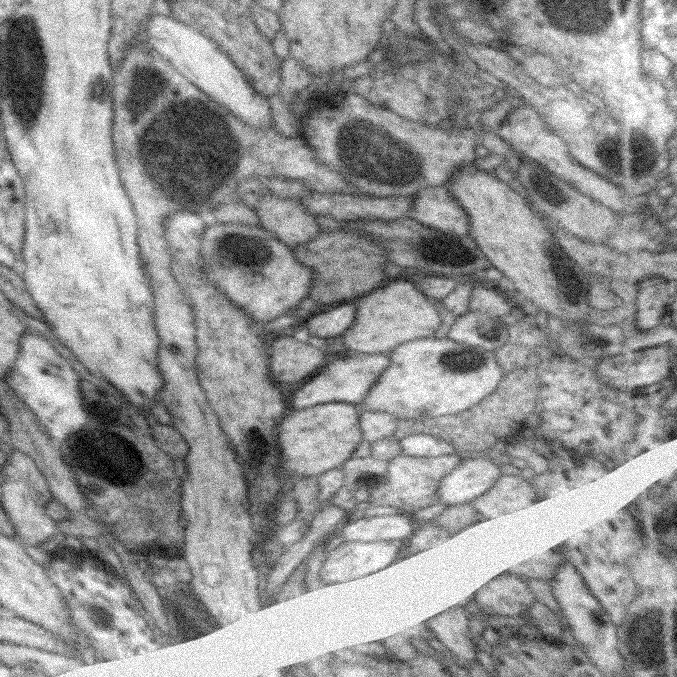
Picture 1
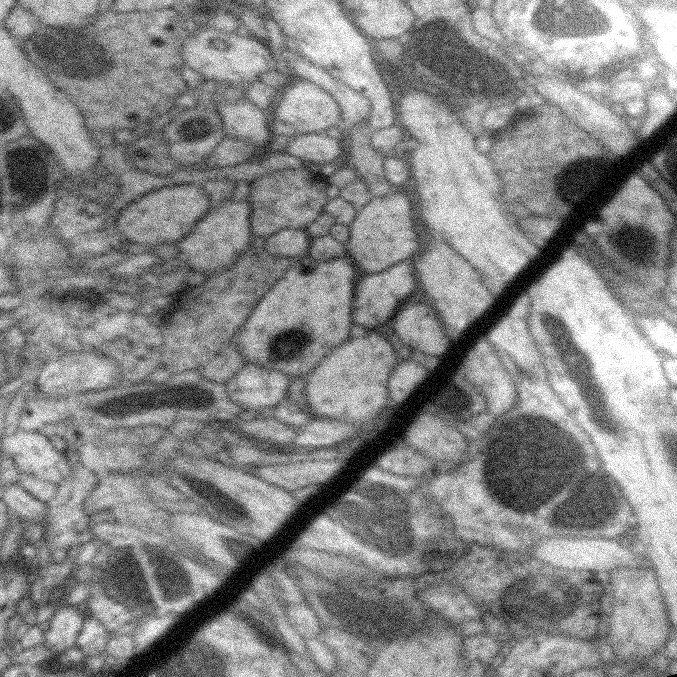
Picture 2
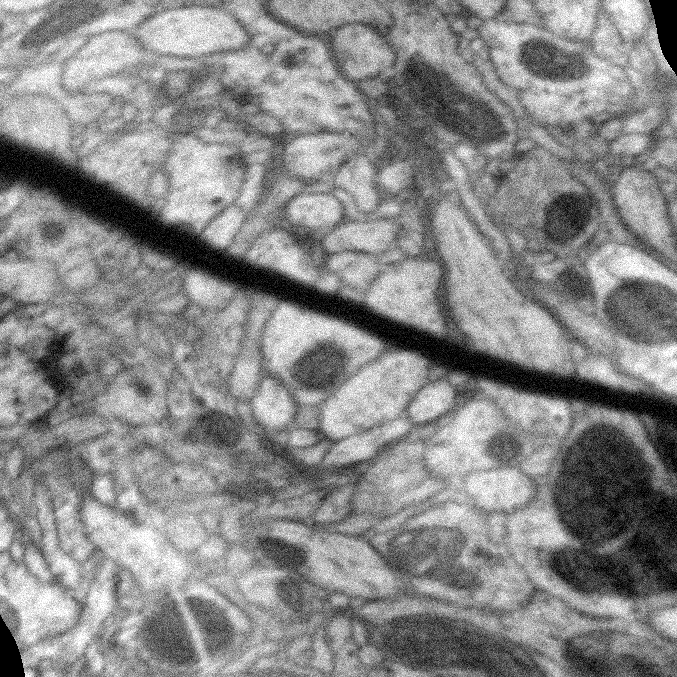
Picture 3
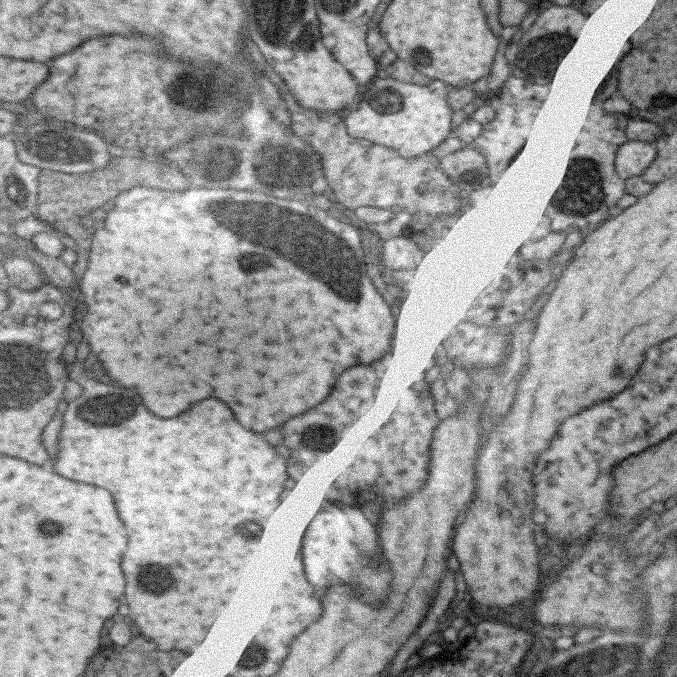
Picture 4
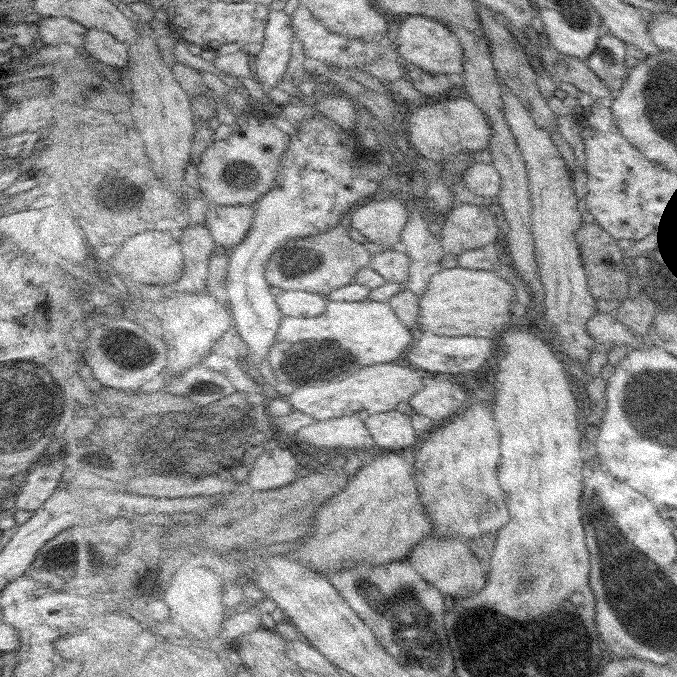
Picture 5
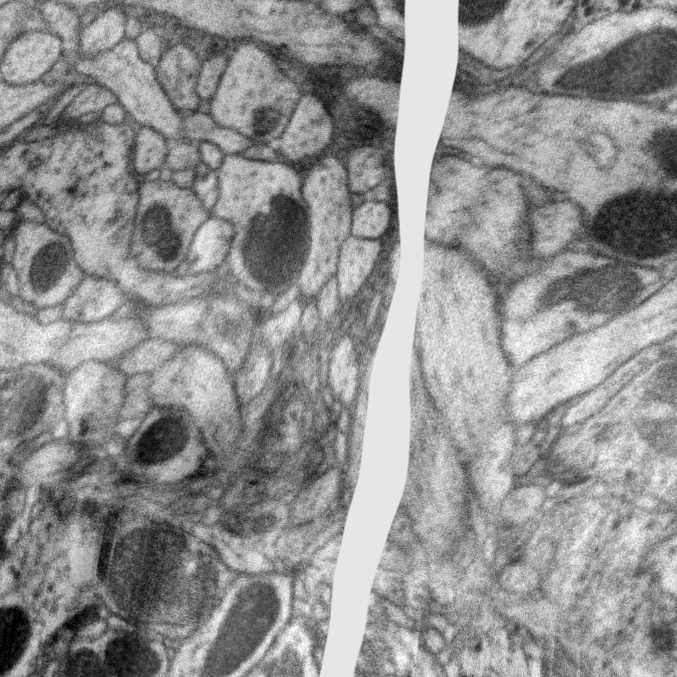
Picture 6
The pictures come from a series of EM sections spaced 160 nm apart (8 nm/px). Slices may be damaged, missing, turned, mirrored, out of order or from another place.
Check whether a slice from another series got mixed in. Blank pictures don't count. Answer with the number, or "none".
4

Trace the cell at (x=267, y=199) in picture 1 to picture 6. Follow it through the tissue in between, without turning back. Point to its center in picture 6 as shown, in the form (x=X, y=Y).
(x=557, y=224)

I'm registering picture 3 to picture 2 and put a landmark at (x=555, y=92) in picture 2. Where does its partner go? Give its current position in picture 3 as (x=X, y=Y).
(x=534, y=136)

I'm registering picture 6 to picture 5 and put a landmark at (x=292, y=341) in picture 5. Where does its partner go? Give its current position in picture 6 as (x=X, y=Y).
(x=250, y=265)

